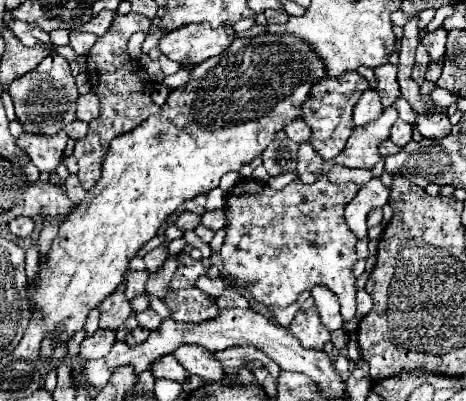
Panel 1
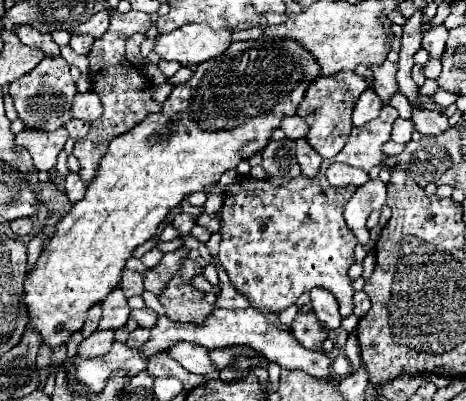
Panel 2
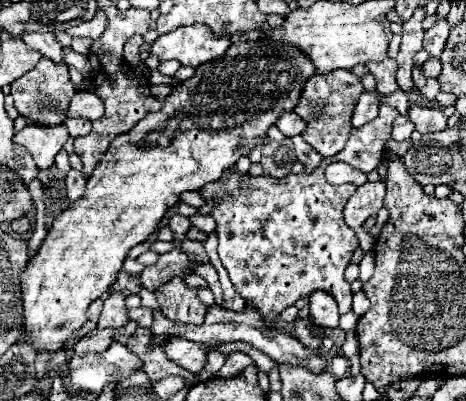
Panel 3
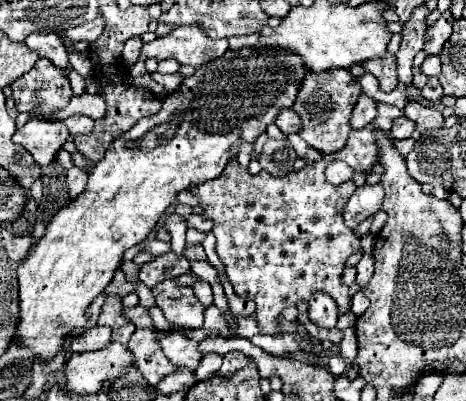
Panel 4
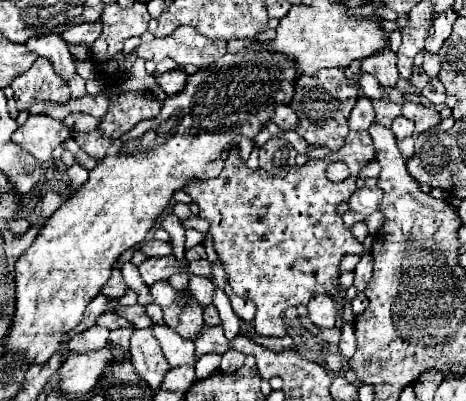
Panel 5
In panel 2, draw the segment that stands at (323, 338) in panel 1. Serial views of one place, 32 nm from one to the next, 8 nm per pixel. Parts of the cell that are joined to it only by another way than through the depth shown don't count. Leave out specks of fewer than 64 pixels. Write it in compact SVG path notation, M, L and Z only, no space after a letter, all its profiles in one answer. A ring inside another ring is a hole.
M314 312L298 313L290 326L292 334L304 348L322 350L322 342L328 338L328 330L316 320Z

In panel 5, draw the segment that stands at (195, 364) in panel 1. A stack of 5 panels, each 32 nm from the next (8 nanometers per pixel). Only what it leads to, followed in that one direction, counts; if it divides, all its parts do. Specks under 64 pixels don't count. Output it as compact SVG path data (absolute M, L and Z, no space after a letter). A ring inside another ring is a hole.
M158 324L152 326L152 332L158 338L158 342L162 346L162 352L164 352L166 360L172 366L184 366L184 364L194 366L196 364L196 352L194 352L196 346L194 346L194 340L182 338L178 332L172 332L172 328L158 326Z

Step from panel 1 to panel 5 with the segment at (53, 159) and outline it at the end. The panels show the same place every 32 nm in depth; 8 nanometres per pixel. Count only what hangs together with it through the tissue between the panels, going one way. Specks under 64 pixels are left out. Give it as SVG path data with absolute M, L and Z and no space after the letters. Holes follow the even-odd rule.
M46 114L30 116L26 124L12 134L12 142L26 148L42 164L50 162L54 148L58 148L68 138L70 130L66 124Z

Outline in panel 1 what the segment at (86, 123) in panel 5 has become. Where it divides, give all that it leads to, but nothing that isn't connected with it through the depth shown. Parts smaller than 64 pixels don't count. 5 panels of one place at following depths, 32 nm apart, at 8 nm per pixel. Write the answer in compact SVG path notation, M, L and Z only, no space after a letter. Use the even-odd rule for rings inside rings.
M76 120L76 122L72 122L72 124L68 124L68 126L64 128L64 132L66 132L72 140L84 138L84 136L86 136L86 130L88 130L88 124L86 124L86 122L80 122L80 120Z

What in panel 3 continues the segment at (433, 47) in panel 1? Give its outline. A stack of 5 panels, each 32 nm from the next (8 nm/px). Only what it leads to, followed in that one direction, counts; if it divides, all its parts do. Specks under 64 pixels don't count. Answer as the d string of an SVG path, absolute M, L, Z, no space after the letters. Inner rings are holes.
M446 20L436 22L430 30L424 32L424 50L432 58L438 58L442 54L444 44L446 44L446 38L448 38L448 32L450 32L450 26L448 26Z

